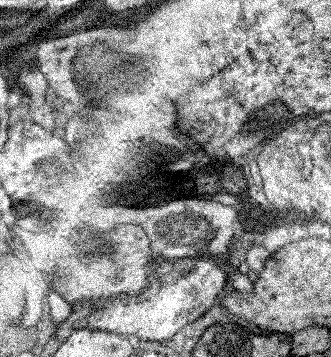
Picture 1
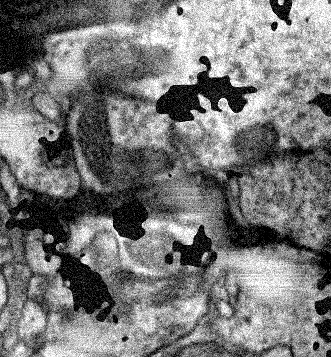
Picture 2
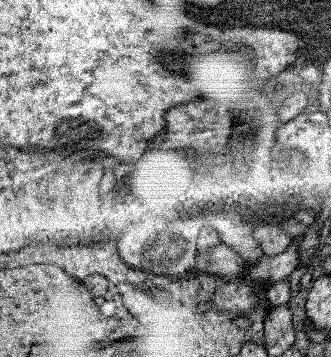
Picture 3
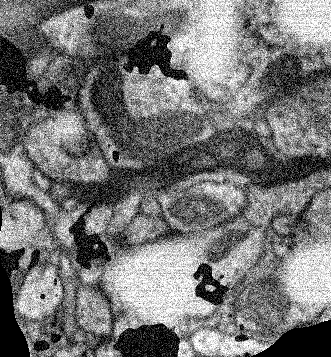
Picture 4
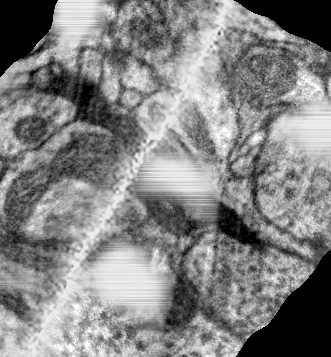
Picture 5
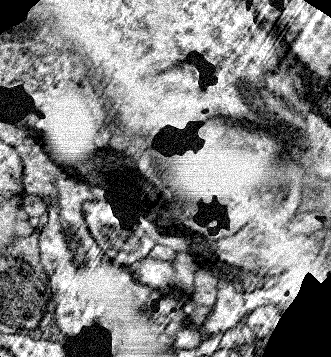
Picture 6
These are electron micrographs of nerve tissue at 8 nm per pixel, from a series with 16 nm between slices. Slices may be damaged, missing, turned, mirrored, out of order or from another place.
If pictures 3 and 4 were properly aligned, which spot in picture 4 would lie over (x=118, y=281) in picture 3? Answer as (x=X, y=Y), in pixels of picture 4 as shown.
(x=260, y=225)

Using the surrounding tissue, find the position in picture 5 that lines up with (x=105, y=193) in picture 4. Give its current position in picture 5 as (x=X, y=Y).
(x=83, y=92)

